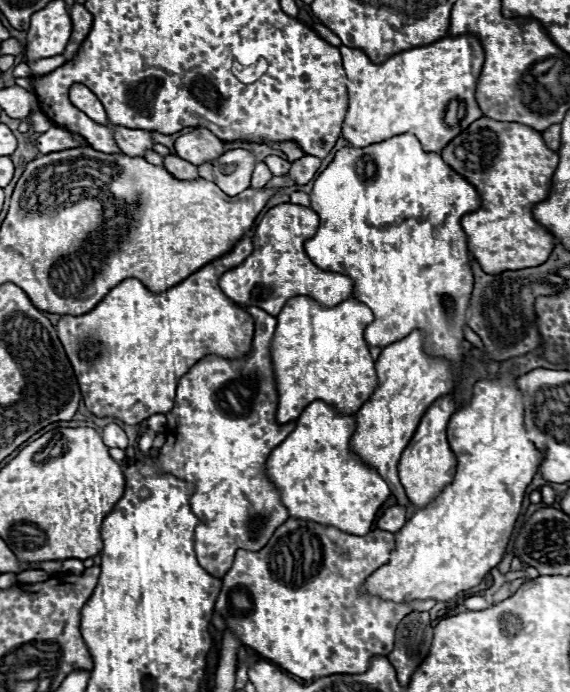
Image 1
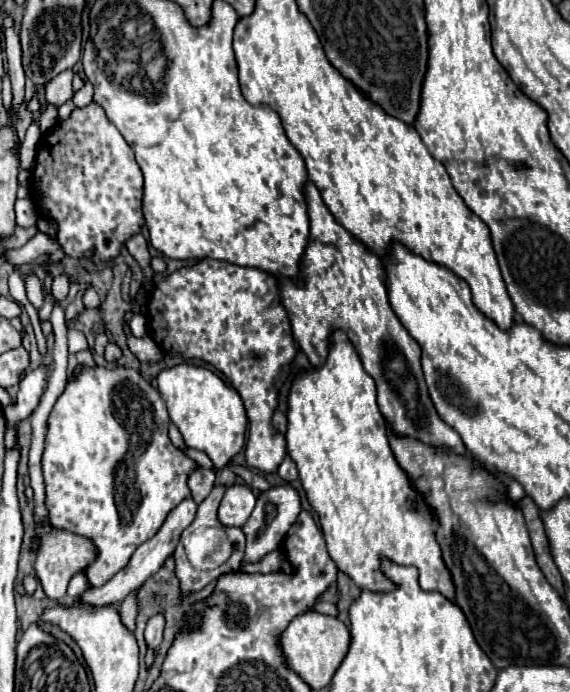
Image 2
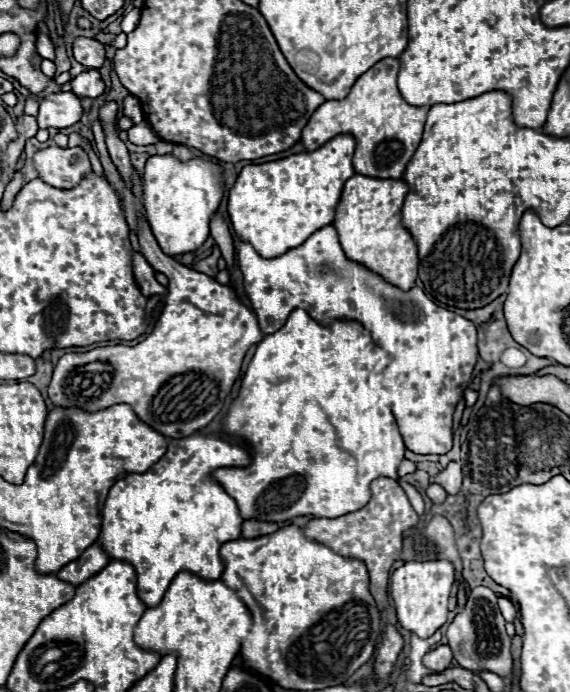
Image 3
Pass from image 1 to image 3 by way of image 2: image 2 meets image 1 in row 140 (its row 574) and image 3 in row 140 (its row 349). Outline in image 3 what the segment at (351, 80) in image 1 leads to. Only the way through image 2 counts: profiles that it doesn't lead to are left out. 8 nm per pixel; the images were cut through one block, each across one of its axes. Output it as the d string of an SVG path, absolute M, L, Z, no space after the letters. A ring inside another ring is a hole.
M340 134L314 152L244 166L228 196L228 214L236 236L250 242L262 258L274 258L296 248L316 230L332 224L342 186L354 176L354 148L354 138Z

